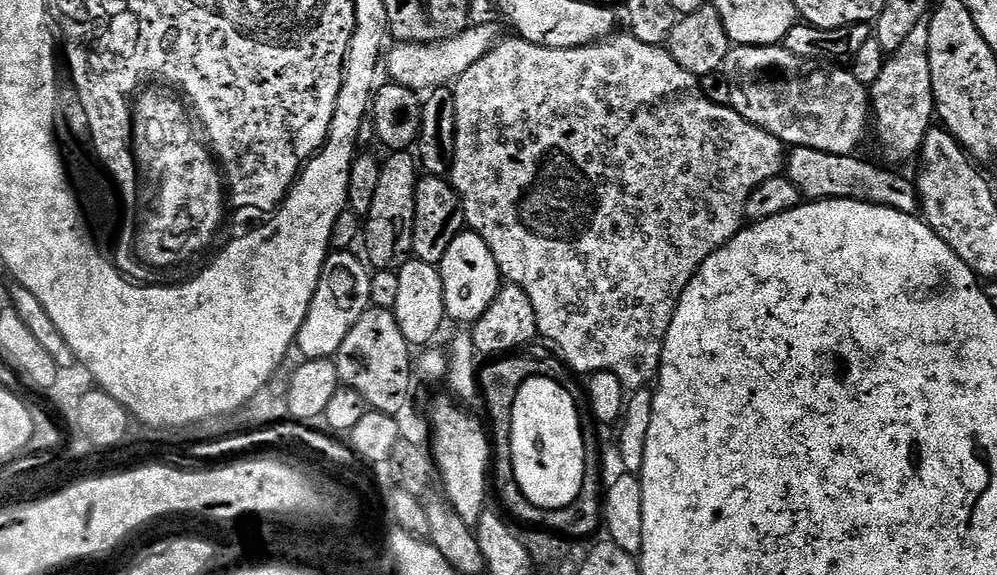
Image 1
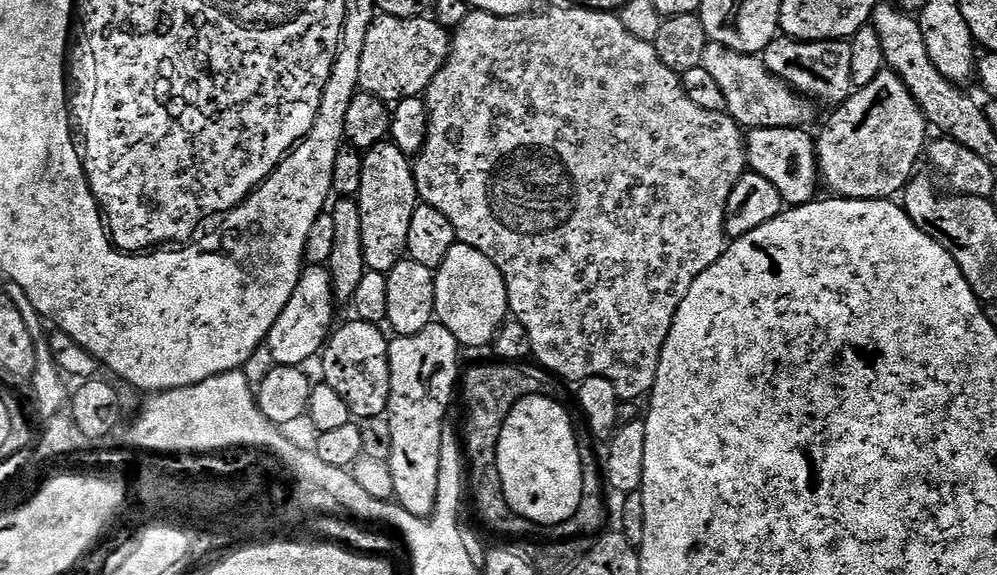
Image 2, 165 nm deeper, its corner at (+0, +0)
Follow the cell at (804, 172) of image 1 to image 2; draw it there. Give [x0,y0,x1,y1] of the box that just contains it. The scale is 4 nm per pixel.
[744,128,822,205]

